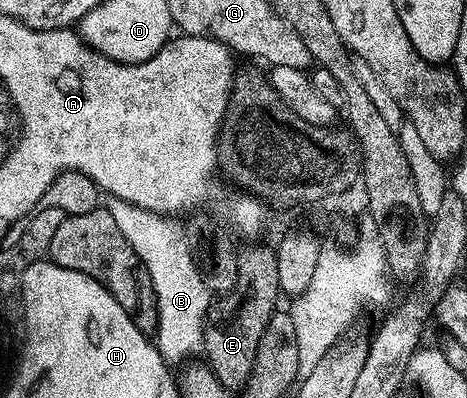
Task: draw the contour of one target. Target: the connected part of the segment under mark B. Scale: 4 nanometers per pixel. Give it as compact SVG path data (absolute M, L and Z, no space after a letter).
M109 198L107 209L115 224L119 224L119 232L123 232L127 244L131 244L139 256L143 268L147 268L147 276L151 276L151 288L155 292L157 305L156 348L170 367L180 367L188 354L202 353L211 309L211 291L205 284L205 275L197 266L197 259L193 257L186 227L180 226L174 217L152 214L118 198Z

